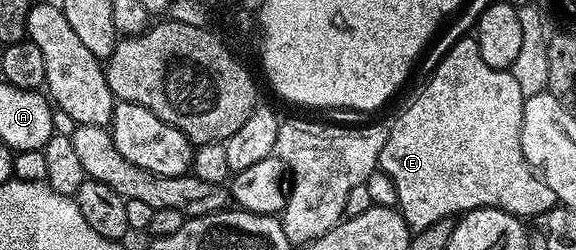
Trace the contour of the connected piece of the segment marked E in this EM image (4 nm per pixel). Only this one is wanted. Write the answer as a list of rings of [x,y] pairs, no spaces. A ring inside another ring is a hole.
[[[467,34],[462,37],[460,42],[456,42],[456,46],[452,46],[452,50],[448,50],[448,54],[444,54],[440,66],[436,66],[436,70],[429,73],[428,79],[430,81],[419,90],[418,97],[395,118],[394,124],[389,125],[388,142],[384,142],[384,150],[380,150],[378,155],[378,168],[384,174],[388,174],[388,178],[392,178],[392,182],[396,182],[398,208],[406,220],[406,225],[410,227],[411,233],[422,232],[436,222],[461,217],[477,208],[499,208],[519,218],[527,218],[526,216],[537,218],[555,208],[558,204],[556,194],[552,194],[552,190],[546,181],[524,158],[524,150],[522,149],[522,105],[524,97],[520,90],[520,82],[516,82],[513,74],[509,70],[488,66],[488,62],[484,62],[484,57],[480,55],[477,39],[473,35]]]

